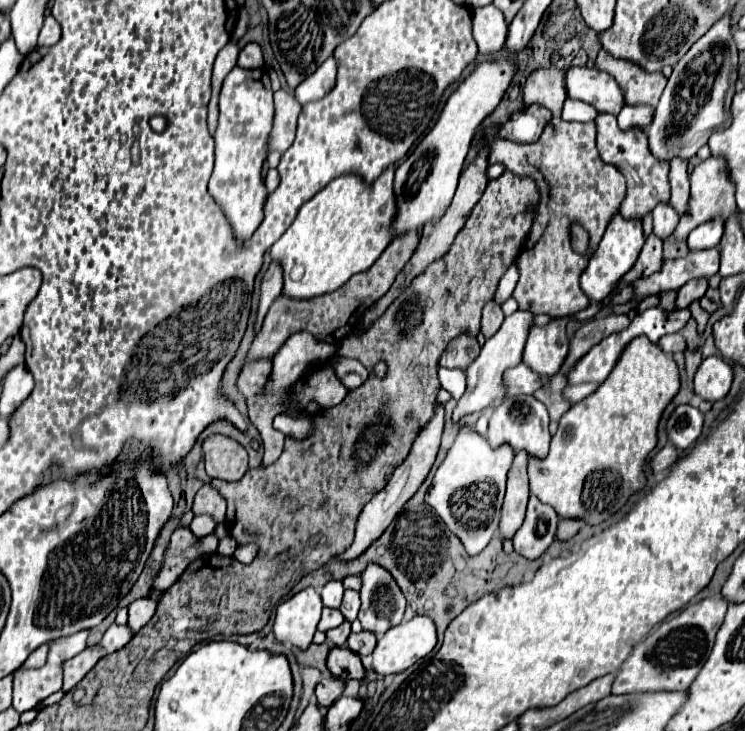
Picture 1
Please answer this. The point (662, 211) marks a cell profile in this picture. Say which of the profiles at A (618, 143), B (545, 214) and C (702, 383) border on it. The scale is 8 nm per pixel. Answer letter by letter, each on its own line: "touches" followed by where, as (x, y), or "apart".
A: touches (659, 202)
B: apart
C: apart

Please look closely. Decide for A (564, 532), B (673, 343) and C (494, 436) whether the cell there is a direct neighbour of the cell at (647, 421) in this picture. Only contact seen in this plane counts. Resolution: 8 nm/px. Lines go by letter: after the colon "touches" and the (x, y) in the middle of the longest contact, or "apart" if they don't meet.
A: touches (574, 517)
B: touches (663, 349)
C: touches (547, 451)

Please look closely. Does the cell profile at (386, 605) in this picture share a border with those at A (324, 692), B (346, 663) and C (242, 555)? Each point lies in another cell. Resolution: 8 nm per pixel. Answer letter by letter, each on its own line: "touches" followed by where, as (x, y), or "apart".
A: apart
B: apart
C: apart

